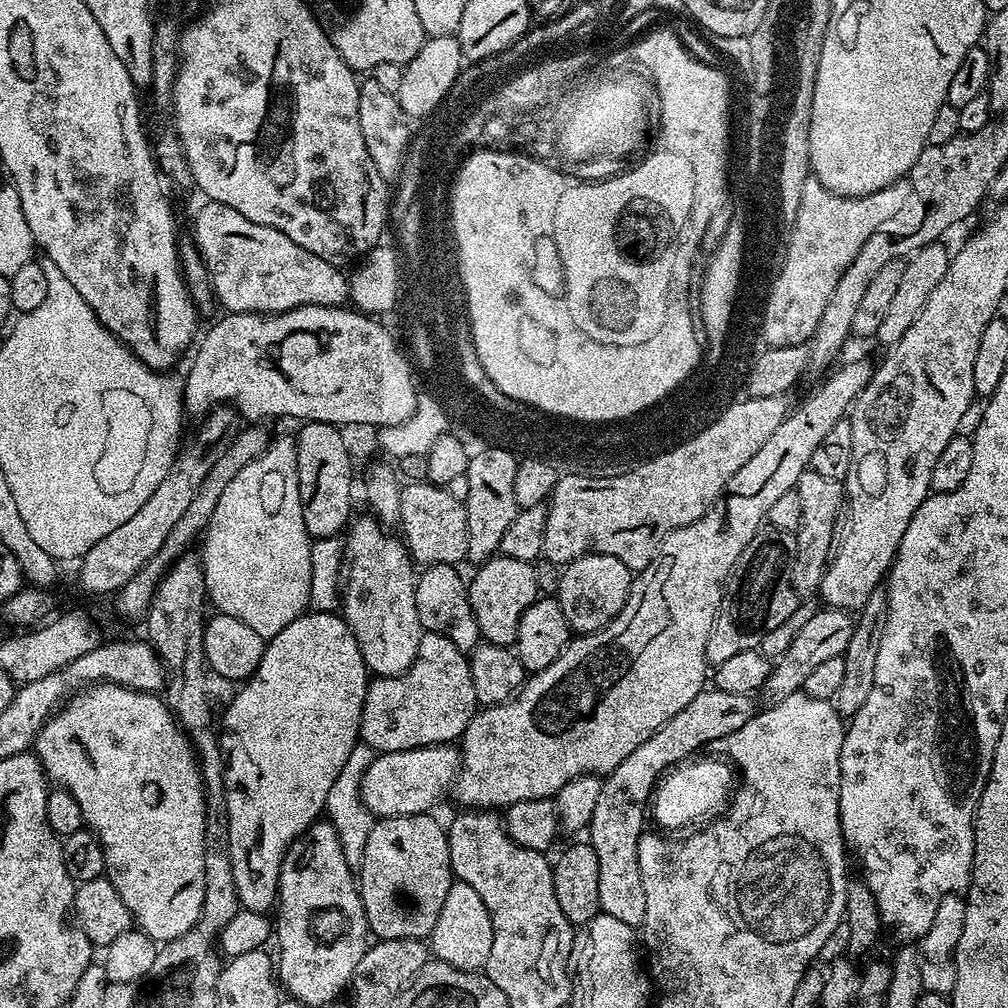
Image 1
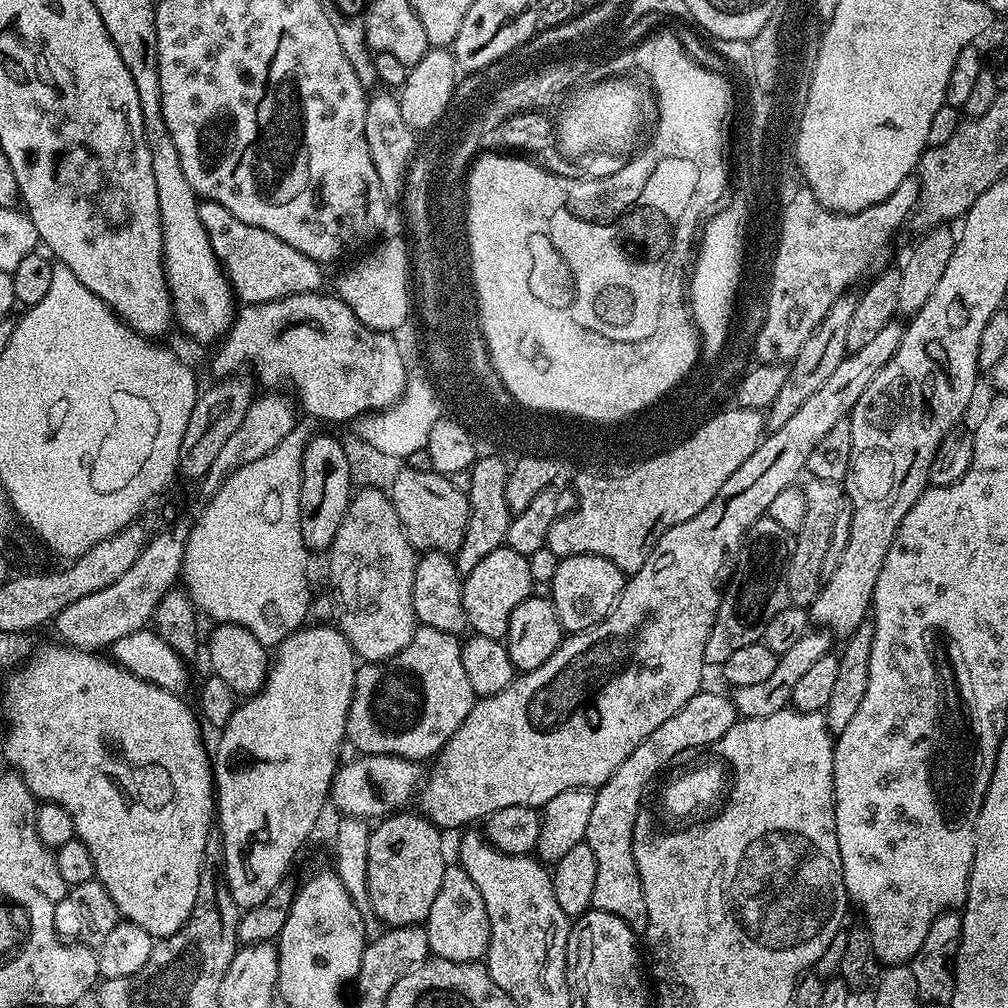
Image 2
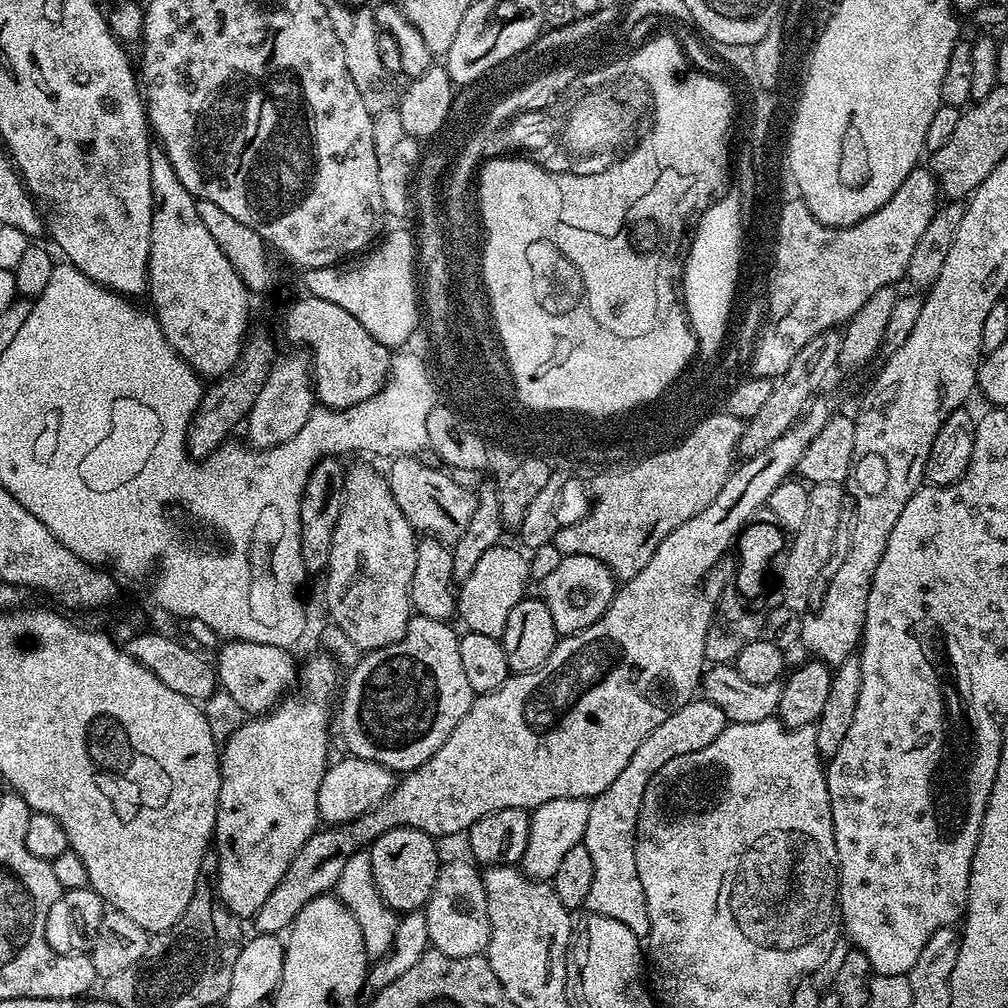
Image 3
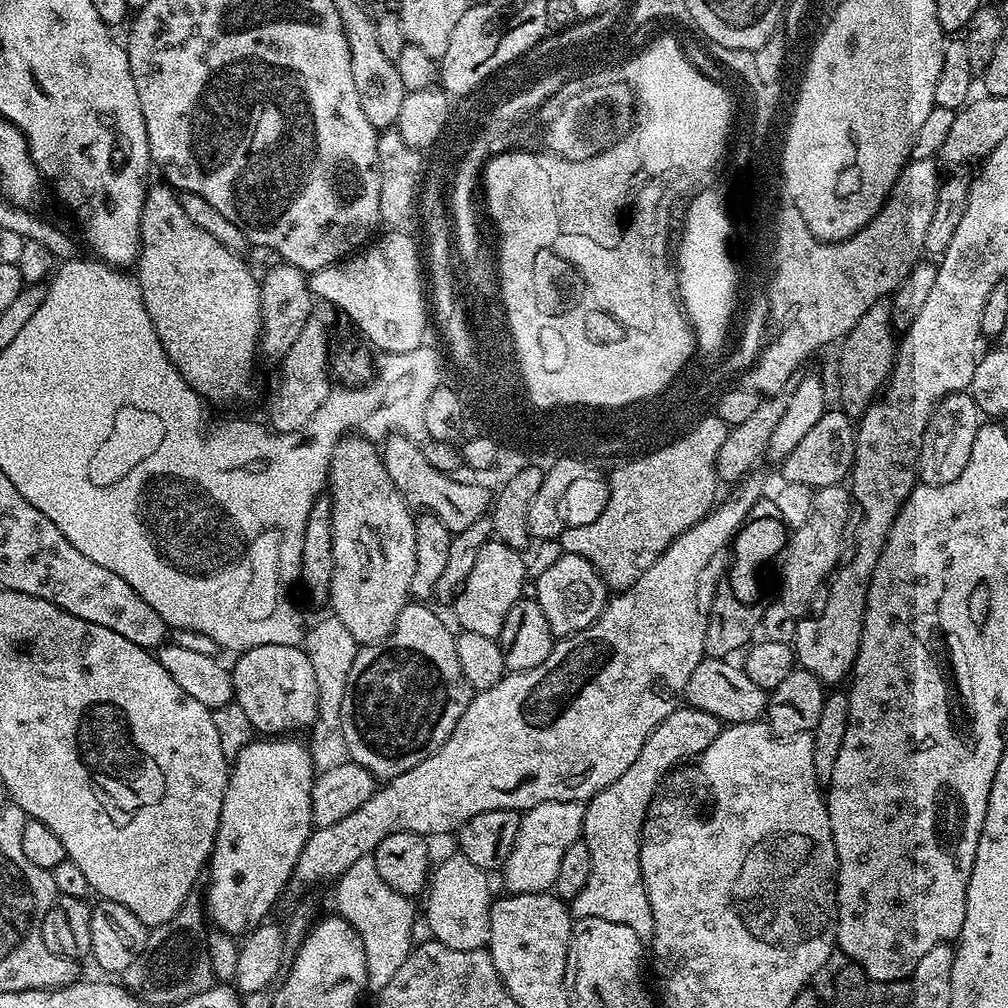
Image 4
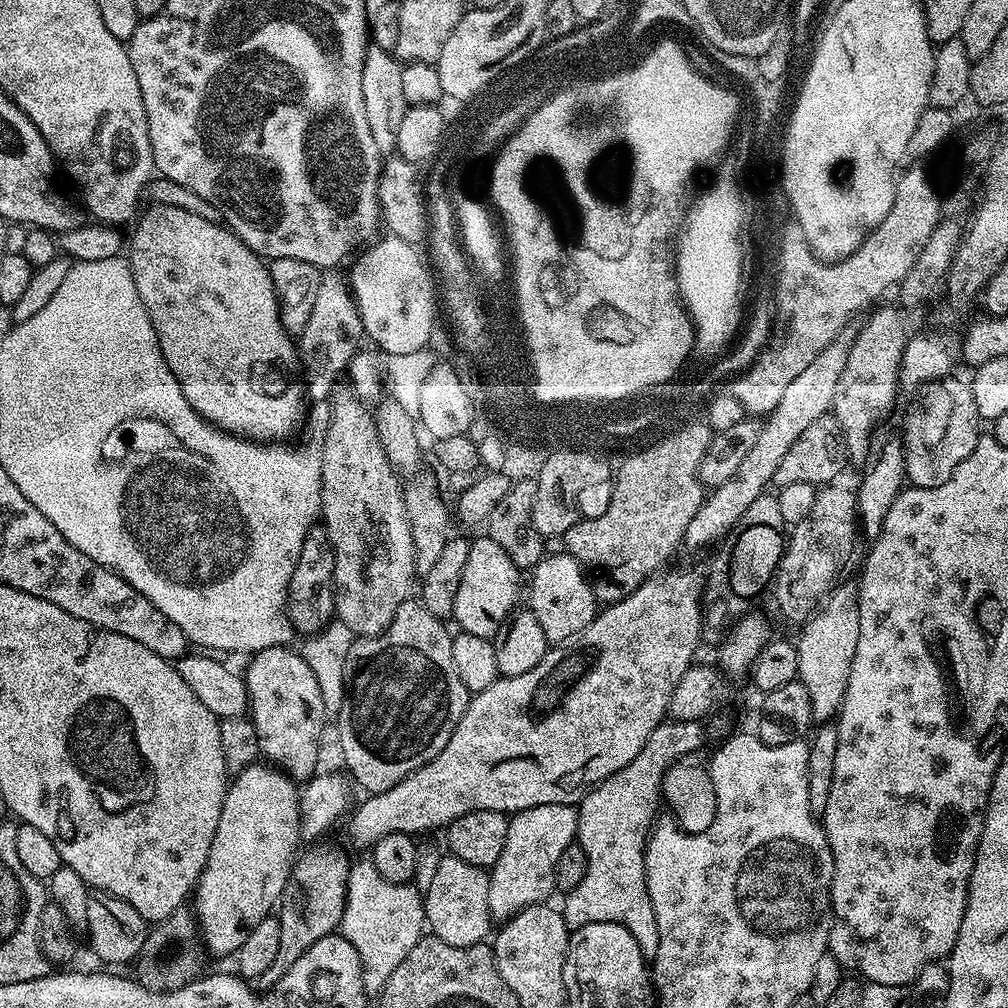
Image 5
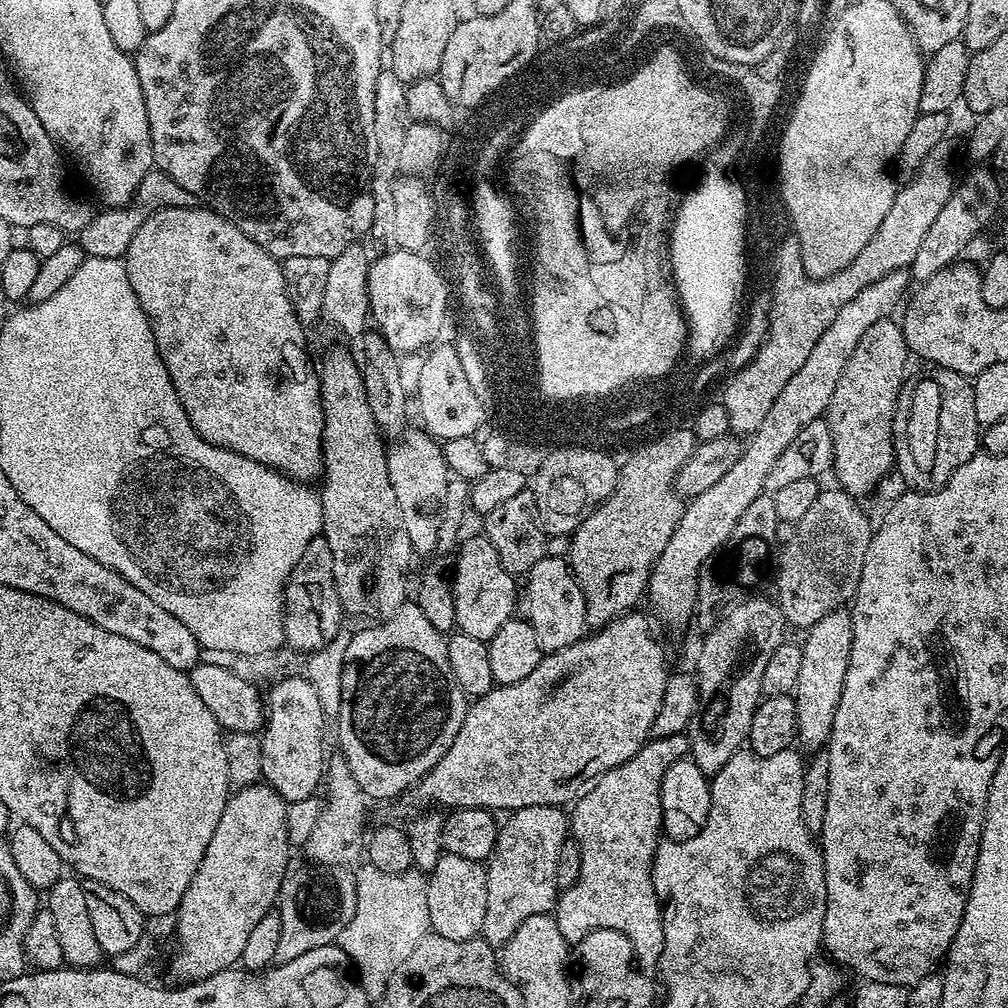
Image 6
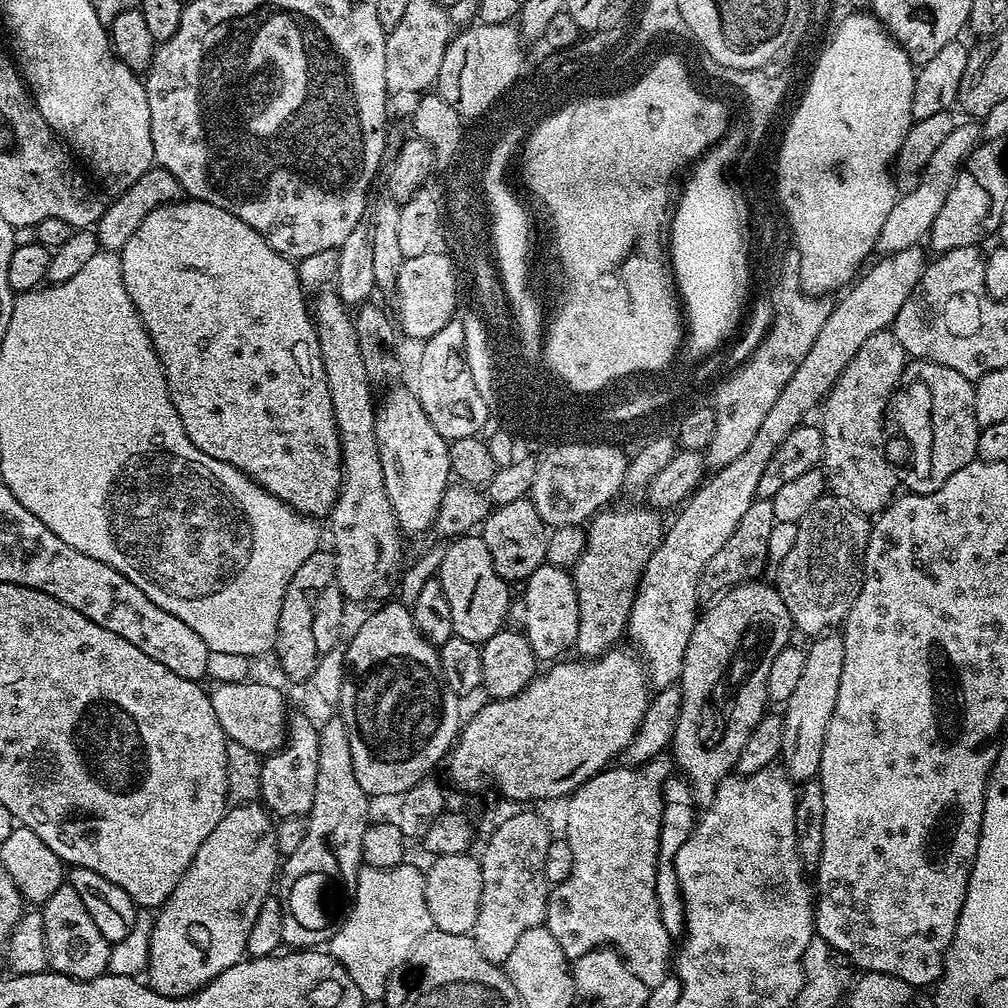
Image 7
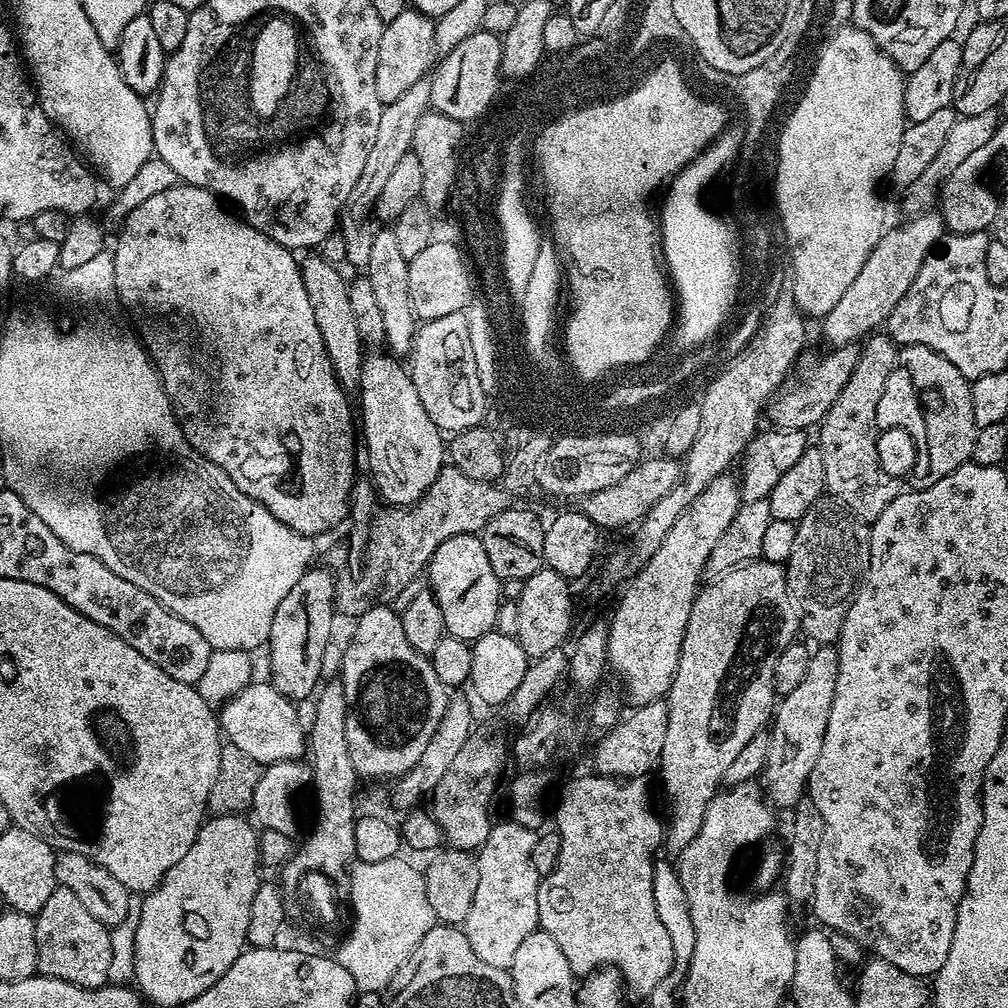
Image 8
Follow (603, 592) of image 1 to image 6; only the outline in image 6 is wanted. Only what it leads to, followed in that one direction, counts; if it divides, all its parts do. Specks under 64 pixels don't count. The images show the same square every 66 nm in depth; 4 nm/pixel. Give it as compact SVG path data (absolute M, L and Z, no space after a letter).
M545 554L541 560L534 562L522 584L522 616L530 622L530 626L534 626L538 646L544 654L574 646L574 642L584 639L589 631L582 586L578 586L571 563L560 556Z

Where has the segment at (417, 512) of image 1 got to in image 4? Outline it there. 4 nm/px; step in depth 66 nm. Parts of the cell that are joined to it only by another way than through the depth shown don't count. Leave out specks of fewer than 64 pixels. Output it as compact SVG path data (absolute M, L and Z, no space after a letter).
M390 435L383 441L382 455L386 474L394 478L394 486L398 486L409 505L417 509L420 507L427 515L437 516L453 534L466 530L466 526L474 526L474 522L489 515L493 493L488 493L480 482L475 482L472 486L462 486L461 483L454 482L449 473L434 470L434 466L426 462L426 454L417 441L406 436Z

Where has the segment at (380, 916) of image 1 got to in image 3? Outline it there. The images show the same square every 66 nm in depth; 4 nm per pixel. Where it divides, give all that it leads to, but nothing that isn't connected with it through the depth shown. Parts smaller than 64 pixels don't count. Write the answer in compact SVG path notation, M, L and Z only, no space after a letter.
M391 828L371 844L370 855L376 889L397 913L418 911L427 905L442 863L436 844L437 841L430 834L413 828Z

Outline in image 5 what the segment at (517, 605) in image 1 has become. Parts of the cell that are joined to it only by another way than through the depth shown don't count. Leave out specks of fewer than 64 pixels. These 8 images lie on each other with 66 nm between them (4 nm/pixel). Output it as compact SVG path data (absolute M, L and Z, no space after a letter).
M480 534L470 543L470 555L466 558L466 567L462 570L462 582L458 582L458 598L454 598L452 616L457 620L459 631L495 637L504 621L517 607L516 599L521 599L521 569L506 555L506 550L498 546L487 534Z

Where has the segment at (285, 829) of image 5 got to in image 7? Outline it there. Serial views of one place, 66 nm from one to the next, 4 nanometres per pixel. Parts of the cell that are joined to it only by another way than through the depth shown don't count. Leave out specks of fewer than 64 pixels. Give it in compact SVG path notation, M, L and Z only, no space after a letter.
M256 802L229 807L218 826L214 826L210 838L198 846L186 874L182 874L178 886L174 886L174 894L170 894L168 901L155 913L146 971L150 987L163 996L191 996L218 978L218 974L245 959L246 938L250 938L254 918L258 918L262 902L269 900L271 892L268 891L271 888L273 891L277 876L276 833L268 809Z

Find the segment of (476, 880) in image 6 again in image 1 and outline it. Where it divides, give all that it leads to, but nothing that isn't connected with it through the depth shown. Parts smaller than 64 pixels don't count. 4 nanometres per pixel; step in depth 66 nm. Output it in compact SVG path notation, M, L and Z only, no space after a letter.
M453 879L450 890L446 890L446 902L438 910L438 922L430 937L430 952L433 957L458 970L480 972L490 958L490 946L494 946L492 912L486 910L486 902L466 882Z

